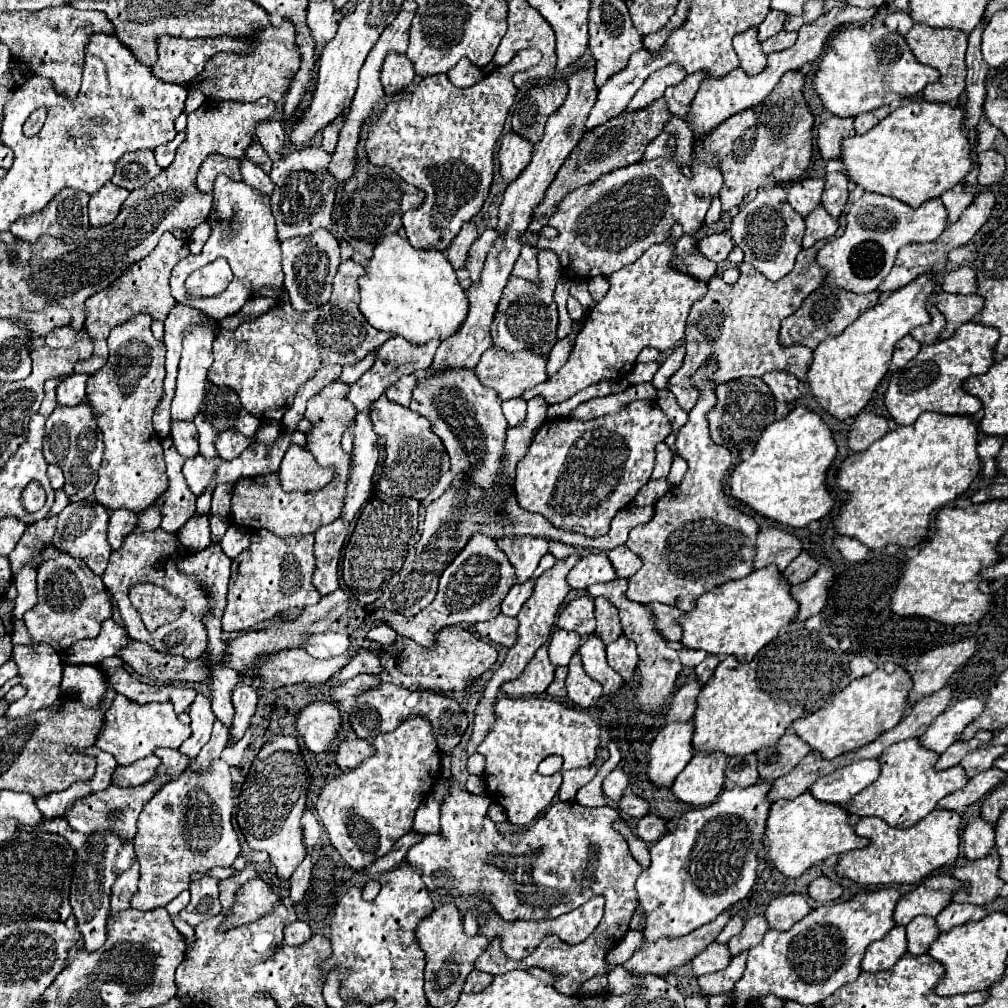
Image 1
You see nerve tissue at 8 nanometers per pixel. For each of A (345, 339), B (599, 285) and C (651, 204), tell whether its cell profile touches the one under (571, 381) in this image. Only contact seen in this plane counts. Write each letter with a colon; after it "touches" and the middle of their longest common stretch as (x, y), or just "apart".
A: apart
B: touches (606, 290)
C: touches (650, 246)

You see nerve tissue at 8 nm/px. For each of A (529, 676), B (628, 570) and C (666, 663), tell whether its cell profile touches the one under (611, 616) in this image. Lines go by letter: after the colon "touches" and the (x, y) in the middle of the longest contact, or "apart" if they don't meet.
A: apart
B: apart
C: touches (615, 606)

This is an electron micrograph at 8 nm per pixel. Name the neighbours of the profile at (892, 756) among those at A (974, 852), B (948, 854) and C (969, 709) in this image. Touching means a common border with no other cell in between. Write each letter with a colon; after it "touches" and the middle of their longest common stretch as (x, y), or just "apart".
A: apart
B: touches (899, 827)
C: touches (928, 747)

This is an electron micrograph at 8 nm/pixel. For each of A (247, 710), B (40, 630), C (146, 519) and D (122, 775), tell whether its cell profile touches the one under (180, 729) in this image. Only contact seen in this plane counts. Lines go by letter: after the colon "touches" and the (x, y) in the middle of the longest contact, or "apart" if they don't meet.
A: apart
B: apart
C: apart
D: touches (135, 761)

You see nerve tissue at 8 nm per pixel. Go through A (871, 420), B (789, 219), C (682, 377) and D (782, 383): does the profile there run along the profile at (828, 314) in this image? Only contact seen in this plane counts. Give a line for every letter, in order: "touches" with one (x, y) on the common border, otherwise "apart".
A: apart
B: apart
C: touches (790, 315)
D: apart

